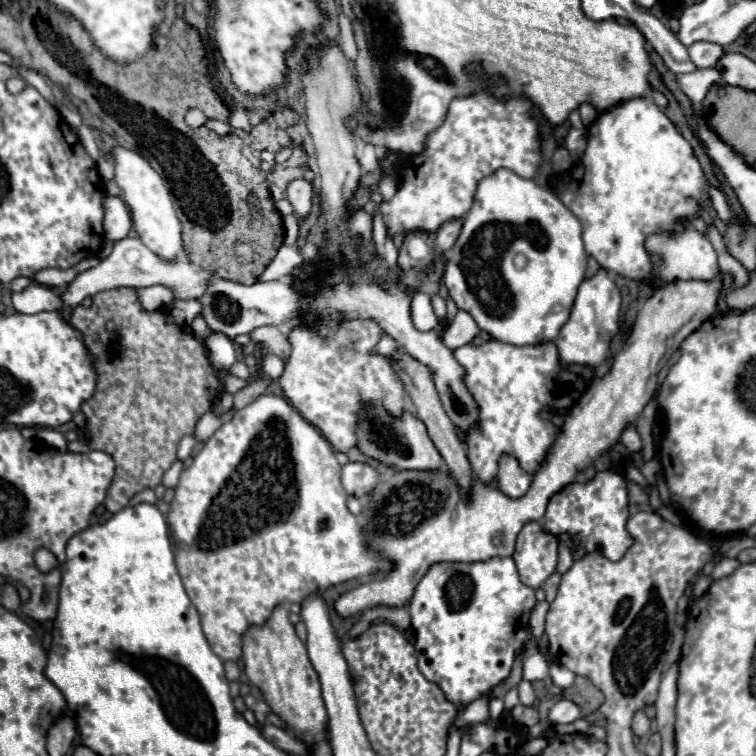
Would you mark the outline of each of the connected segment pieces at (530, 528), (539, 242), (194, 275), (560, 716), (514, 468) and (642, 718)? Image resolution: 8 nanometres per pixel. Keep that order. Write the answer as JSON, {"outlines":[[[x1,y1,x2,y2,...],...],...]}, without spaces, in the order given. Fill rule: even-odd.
{"outlines":[[[529,522,519,532,513,560,523,584,539,588,555,572,557,546,557,538,543,532,539,522]],[[497,170,493,172,493,176,487,176,485,180,481,180,481,184,477,186,477,192,475,192,475,200,473,200,473,206,469,210,469,214,465,216,463,220,463,228,461,228,461,234,455,242,455,246,449,250,447,254,447,262,445,262,445,286,449,290,449,296,453,298,453,302,457,304,459,310,465,310,469,312,477,326,485,332,489,332,495,340,499,342,505,342,505,344,513,344,513,346,537,346,537,344,543,344,543,342,551,342,557,338,561,326,569,320,569,314,571,314,571,308,573,308,573,302,575,302,575,296,577,296,577,290,579,290,579,284,583,282,585,278,585,266,587,266,587,254,585,254,585,246,583,246,583,226,581,222,573,216,573,212,569,212,565,208,565,204,555,196,555,192,547,186,539,186,535,180,525,180,521,176,517,176,515,172,511,170]],[[123,238,115,242,113,252,105,260,99,260,95,268,89,268,77,274,77,278,71,282,71,286,63,294,59,294,59,298,61,298,63,308,75,308,83,302,83,298,93,296,101,290,147,288,147,286,161,284,161,286,171,288,177,300,197,300,207,292,209,282,211,282,211,276,205,274,195,264,191,264,187,258,181,258,179,262,165,262,153,252,149,252,149,248,145,248,145,244,141,244,139,238]],[[559,700,549,710,551,724,571,724,581,716,581,708,573,700]],[[501,456,499,460,499,474,497,474,497,488,509,498,521,498,531,486,531,476,523,472,513,460,513,456]],[[643,710,635,712,633,722,631,722,631,728,633,728,633,734,635,734,635,736,645,736,645,734,649,734,649,728,651,728,649,716,647,716]]]}

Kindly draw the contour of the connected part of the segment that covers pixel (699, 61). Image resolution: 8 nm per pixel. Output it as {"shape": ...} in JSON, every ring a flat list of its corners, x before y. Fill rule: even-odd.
{"shape":[[695,42,689,46,691,62,697,68,713,68,713,64,717,62,717,56,721,56,721,52,723,52,723,48,713,42]]}

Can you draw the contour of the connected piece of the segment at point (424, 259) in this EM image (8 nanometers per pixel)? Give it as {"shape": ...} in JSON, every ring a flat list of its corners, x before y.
{"shape":[[413,232,413,236,405,236,403,246,399,248,397,266,401,270,423,268,433,260,433,240,425,236,425,232]]}

